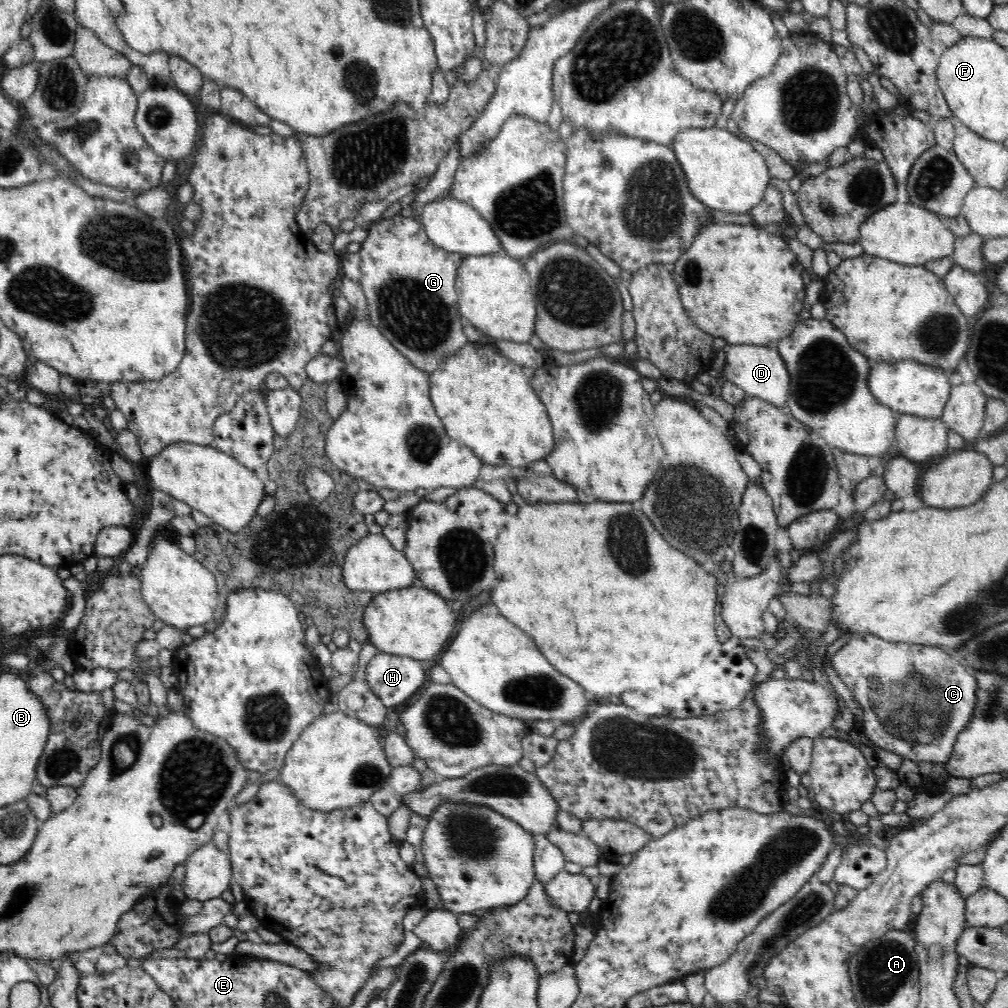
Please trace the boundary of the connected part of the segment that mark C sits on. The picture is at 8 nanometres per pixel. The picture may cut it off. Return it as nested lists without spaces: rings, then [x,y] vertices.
[[[852,635],[845,646],[834,656],[830,658],[832,667],[839,674],[844,684],[852,690],[855,699],[861,704],[863,708],[863,718],[858,721],[856,718],[856,724],[862,732],[869,737],[869,740],[881,746],[894,754],[898,754],[902,758],[909,758],[910,760],[920,764],[924,762],[932,763],[946,763],[948,762],[949,756],[952,754],[953,745],[956,744],[958,734],[965,730],[968,726],[968,722],[972,720],[972,713],[976,702],[976,689],[977,680],[973,677],[972,672],[963,663],[960,662],[959,658],[952,658],[950,654],[942,652],[940,648],[930,648],[930,646],[916,646],[916,644],[906,642],[886,642],[883,638],[878,638],[876,635]]]

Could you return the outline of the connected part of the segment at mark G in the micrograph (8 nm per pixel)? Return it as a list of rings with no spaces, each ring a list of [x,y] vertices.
[[[391,209],[380,216],[368,228],[366,240],[359,252],[349,253],[342,258],[341,275],[362,285],[370,322],[394,345],[400,354],[417,369],[431,373],[446,357],[451,357],[467,342],[462,332],[455,289],[456,275],[463,261],[463,255],[450,253],[435,246],[426,234],[422,223],[410,217],[402,217]]]

